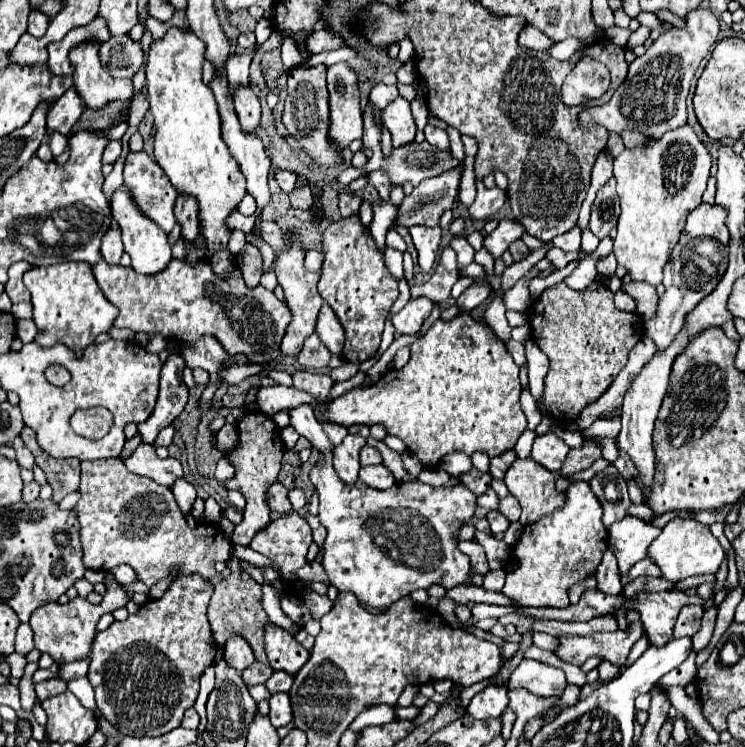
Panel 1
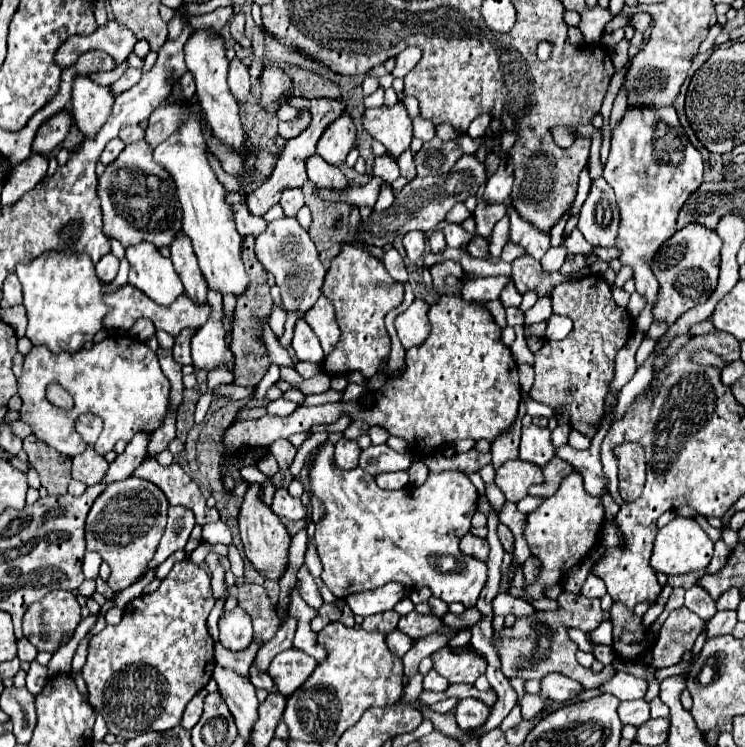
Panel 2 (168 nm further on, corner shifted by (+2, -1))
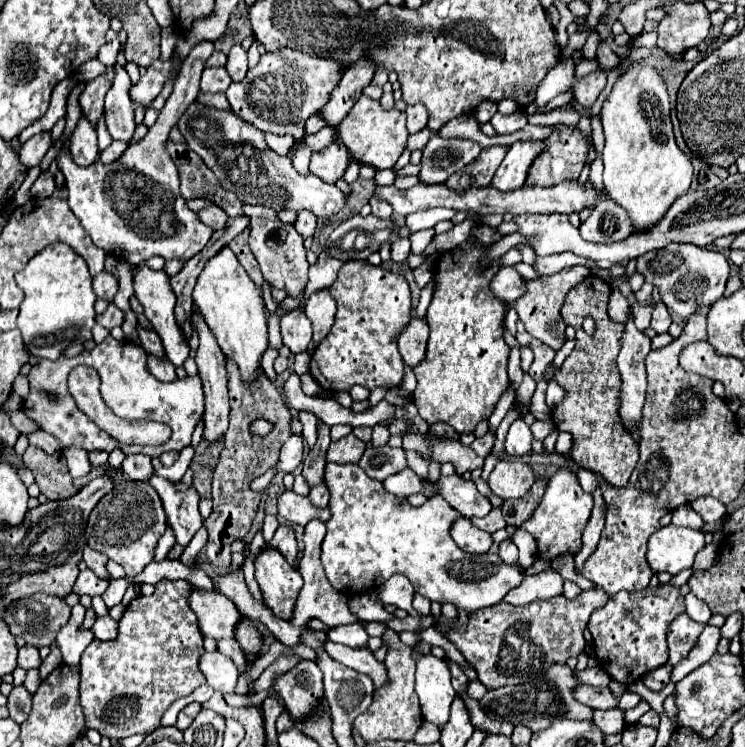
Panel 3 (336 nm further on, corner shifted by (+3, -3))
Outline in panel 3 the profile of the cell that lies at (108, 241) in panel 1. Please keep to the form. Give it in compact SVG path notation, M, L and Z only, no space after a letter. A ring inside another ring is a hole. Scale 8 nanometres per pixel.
M101 272L97 276L93 276L93 290L99 298L107 298L113 300L115 292L117 292L117 276L109 274L109 272Z

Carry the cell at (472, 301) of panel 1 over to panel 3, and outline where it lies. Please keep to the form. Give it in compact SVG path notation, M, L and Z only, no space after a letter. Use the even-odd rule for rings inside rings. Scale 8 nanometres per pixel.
M507 266L507 268L501 268L491 284L489 284L489 290L503 302L511 304L517 300L517 296L521 296L521 274L515 272L513 266Z

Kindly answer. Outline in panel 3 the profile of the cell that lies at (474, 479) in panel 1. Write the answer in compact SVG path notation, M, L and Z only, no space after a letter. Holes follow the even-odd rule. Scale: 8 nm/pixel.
M487 432L483 438L477 438L477 440L471 444L471 448L473 448L473 452L475 452L477 456L487 458L489 452L491 452L491 448L493 448L493 442L495 442L495 434L493 434L493 432Z

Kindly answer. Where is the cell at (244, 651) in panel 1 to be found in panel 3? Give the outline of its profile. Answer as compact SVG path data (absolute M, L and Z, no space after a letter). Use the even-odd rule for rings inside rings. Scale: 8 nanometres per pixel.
M195 588L189 604L199 618L203 636L209 636L213 640L235 638L235 628L243 616L225 594Z

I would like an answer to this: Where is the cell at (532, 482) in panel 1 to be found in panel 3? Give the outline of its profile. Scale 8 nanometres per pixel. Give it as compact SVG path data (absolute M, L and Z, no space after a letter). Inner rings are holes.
M501 460L489 476L491 492L503 500L525 496L533 486L533 482L535 482L535 474L531 466L525 462Z

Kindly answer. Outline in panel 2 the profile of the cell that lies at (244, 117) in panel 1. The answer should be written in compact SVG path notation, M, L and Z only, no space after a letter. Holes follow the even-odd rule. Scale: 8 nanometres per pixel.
M238 56L234 60L230 60L228 86L230 86L232 94L238 100L244 100L248 96L248 92L250 92L250 74L248 74L248 68L242 64L242 60Z

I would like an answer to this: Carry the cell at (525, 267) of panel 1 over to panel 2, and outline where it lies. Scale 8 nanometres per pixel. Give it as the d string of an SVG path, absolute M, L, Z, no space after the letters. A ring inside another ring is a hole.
M569 207L567 209L567 211L564 213L564 215L560 218L560 220L557 222L557 224L551 230L550 241L551 241L551 245L553 247L558 247L561 245L564 227L569 218L570 210L571 210L571 207Z

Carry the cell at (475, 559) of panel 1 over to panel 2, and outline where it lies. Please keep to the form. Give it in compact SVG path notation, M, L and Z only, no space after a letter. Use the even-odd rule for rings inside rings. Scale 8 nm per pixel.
M468 532L462 540L460 540L460 550L464 554L470 554L478 560L486 560L488 558L488 546L486 546L486 538L478 538L472 532Z

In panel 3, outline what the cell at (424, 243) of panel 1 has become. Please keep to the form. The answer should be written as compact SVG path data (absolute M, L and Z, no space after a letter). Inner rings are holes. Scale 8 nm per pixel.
M397 238L393 244L391 244L391 260L393 262L403 262L407 260L411 254L411 242L409 238Z

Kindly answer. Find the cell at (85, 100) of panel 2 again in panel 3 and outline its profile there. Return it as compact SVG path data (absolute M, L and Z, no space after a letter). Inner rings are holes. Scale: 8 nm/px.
M85 114L79 118L79 124L69 140L69 150L71 150L75 164L79 166L89 166L97 160L97 154L99 154L97 132Z

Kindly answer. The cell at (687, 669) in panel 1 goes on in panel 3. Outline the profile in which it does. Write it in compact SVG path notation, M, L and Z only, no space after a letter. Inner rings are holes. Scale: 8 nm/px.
M642 700L636 707L625 711L625 723L627 725L637 723L639 718L650 710L649 704Z

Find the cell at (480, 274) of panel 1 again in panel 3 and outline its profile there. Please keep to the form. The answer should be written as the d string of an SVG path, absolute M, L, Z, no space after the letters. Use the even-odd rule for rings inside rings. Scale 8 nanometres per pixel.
M431 280L423 289L421 289L419 306L417 306L417 316L425 316L427 308L431 302L434 293L435 282Z

